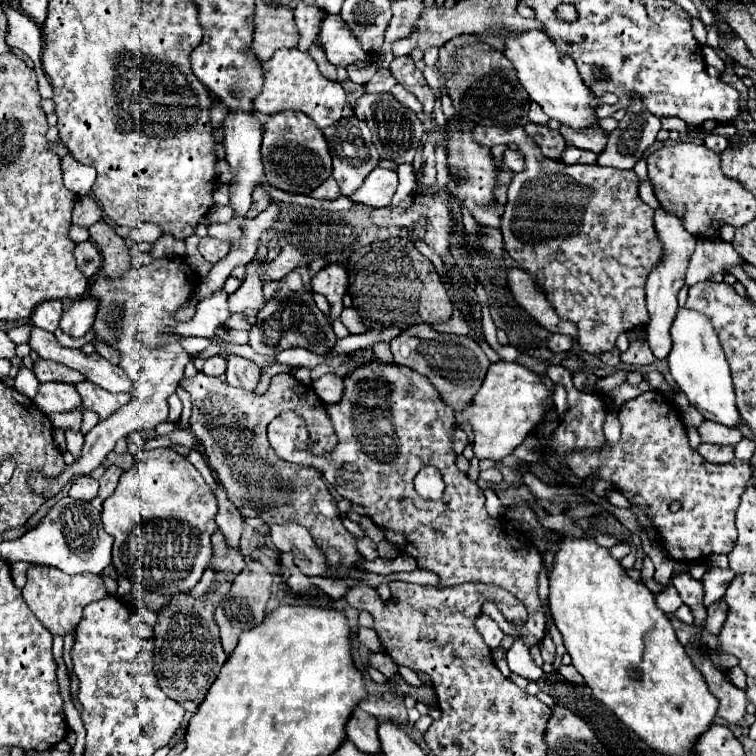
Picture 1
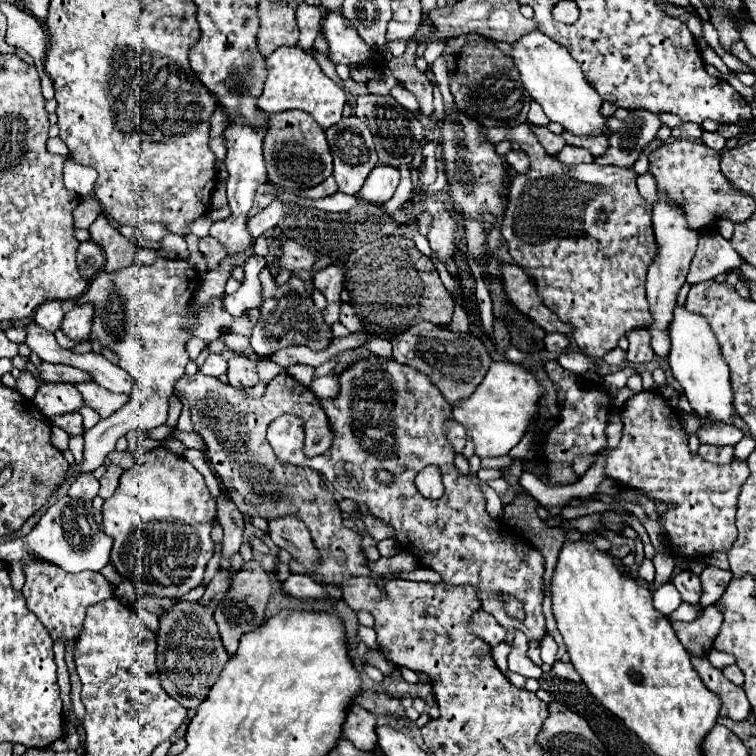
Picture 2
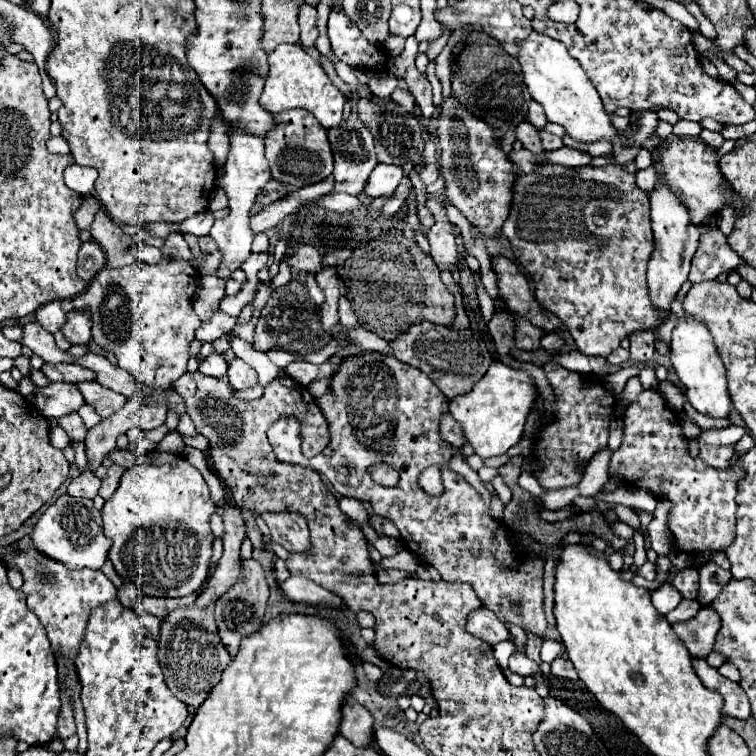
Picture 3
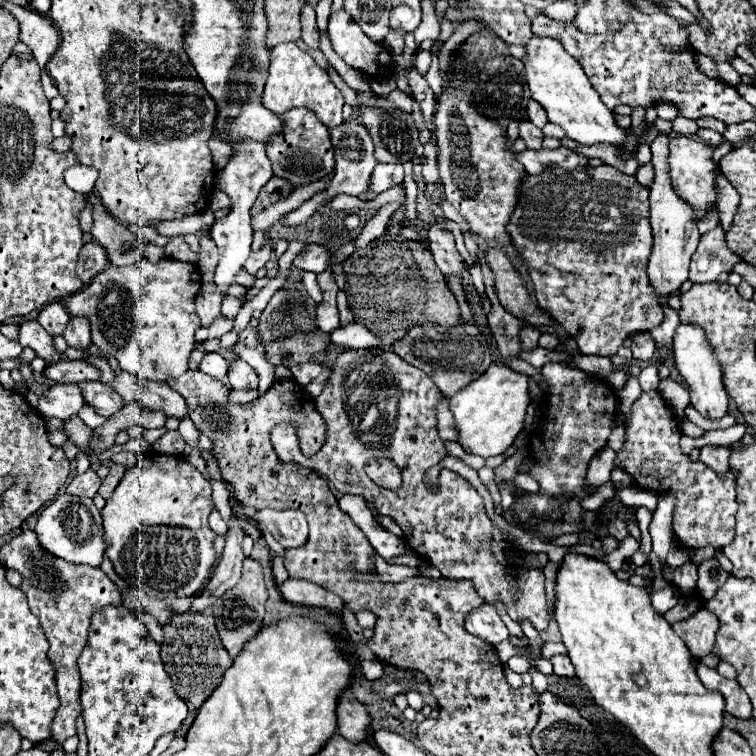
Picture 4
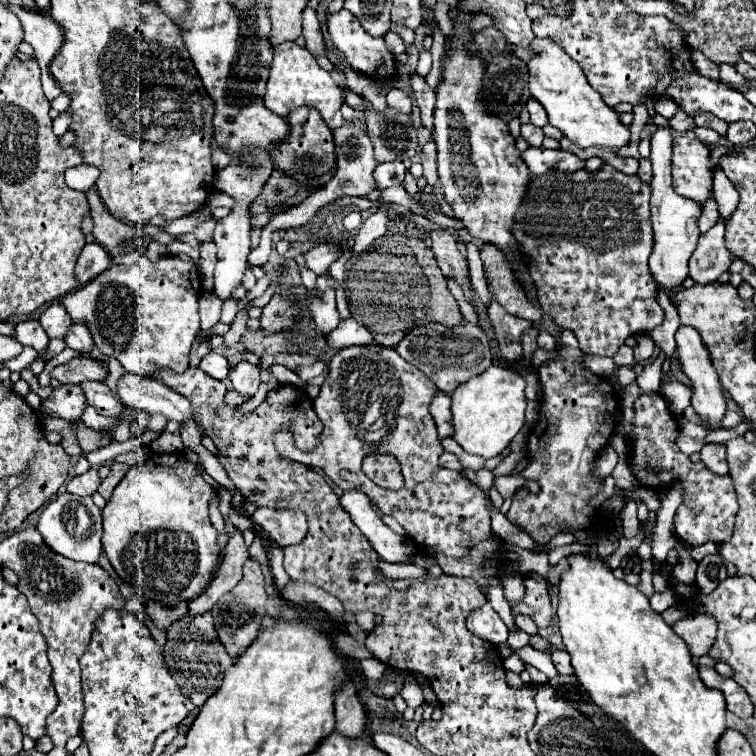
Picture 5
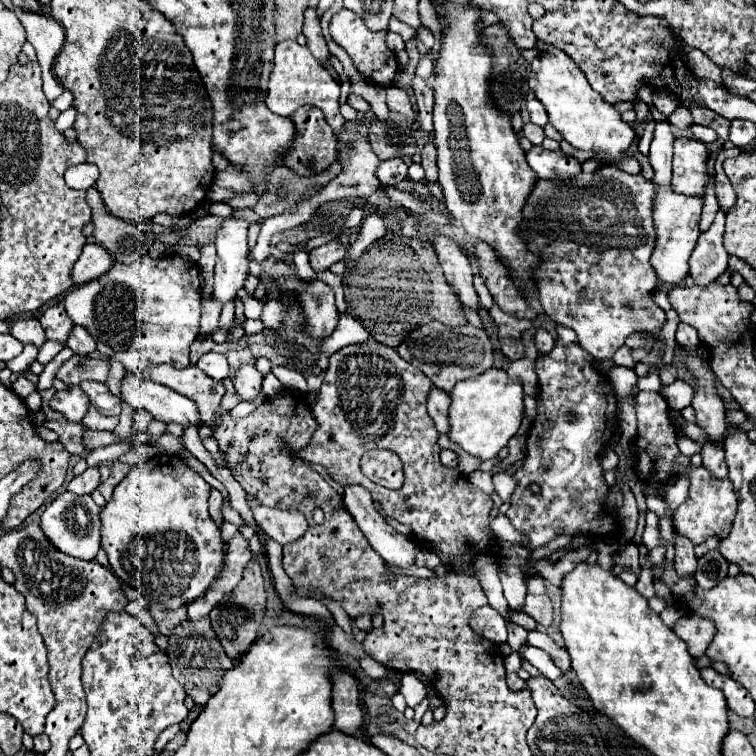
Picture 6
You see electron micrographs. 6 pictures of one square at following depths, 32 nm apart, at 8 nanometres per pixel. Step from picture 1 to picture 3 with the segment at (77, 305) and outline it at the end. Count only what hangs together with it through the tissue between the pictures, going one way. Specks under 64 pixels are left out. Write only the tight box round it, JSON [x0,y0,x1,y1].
[62,312,90,346]

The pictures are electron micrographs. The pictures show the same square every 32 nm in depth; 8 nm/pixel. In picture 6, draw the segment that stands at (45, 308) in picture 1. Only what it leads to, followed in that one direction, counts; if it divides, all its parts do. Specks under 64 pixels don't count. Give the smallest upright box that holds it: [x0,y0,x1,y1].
[40,304,74,344]

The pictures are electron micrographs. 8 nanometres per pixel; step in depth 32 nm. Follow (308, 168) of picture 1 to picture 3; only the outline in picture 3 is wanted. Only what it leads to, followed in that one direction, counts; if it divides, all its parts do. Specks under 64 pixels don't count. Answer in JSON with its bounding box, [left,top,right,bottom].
[264,108,334,192]

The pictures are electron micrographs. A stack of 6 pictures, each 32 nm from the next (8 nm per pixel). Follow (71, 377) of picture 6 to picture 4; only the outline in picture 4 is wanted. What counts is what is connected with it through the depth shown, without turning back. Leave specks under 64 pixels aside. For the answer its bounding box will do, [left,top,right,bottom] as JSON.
[46,358,100,384]

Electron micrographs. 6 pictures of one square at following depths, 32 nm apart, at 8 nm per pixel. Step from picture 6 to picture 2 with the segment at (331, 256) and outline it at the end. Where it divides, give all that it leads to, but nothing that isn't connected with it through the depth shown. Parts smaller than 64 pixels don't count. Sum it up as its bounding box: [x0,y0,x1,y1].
[276,240,318,270]

